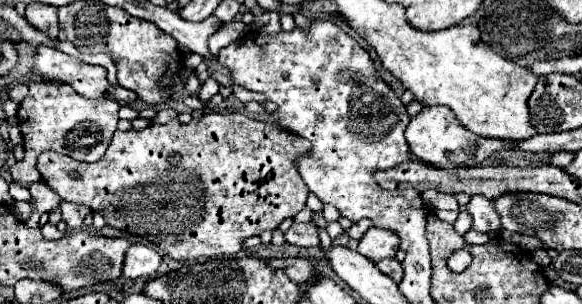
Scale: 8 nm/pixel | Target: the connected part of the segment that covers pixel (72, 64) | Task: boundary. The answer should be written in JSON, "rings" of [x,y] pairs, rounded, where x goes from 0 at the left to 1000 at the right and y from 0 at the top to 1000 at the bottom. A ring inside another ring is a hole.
{"rings":[[[86,151],[62,158],[62,178],[55,184],[55,230],[86,263],[120,276],[144,322],[182,322],[189,289],[175,217],[155,217]]]}

